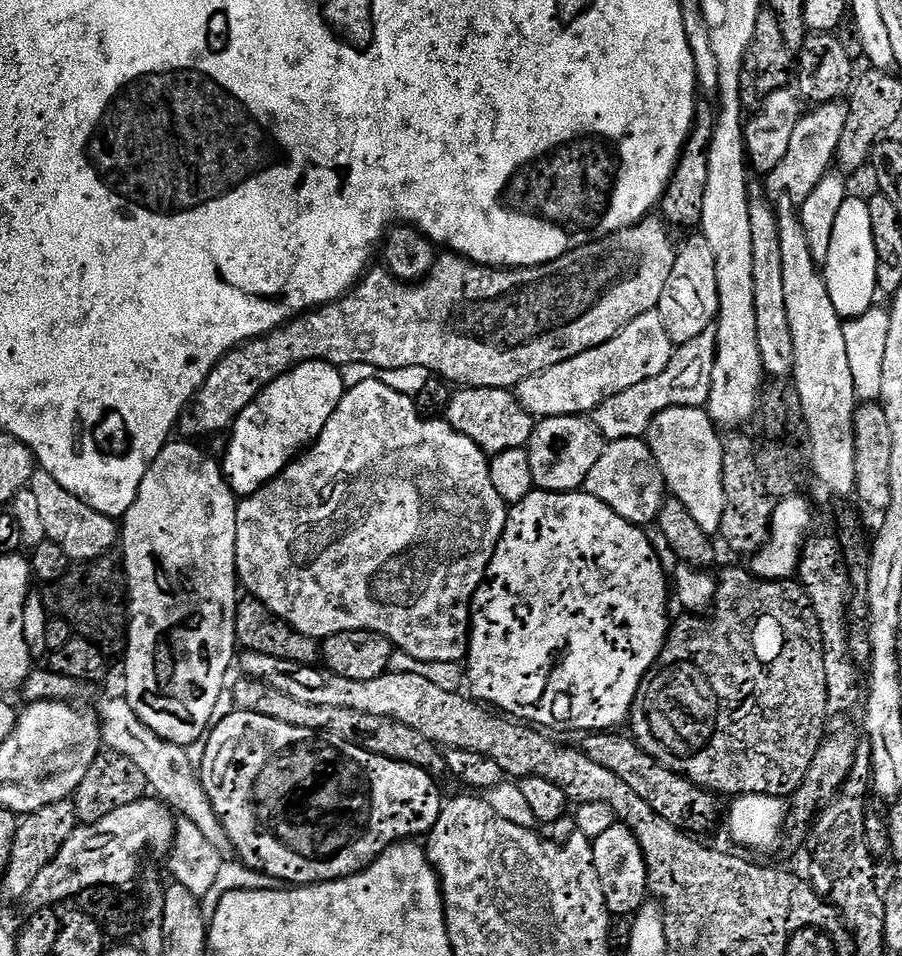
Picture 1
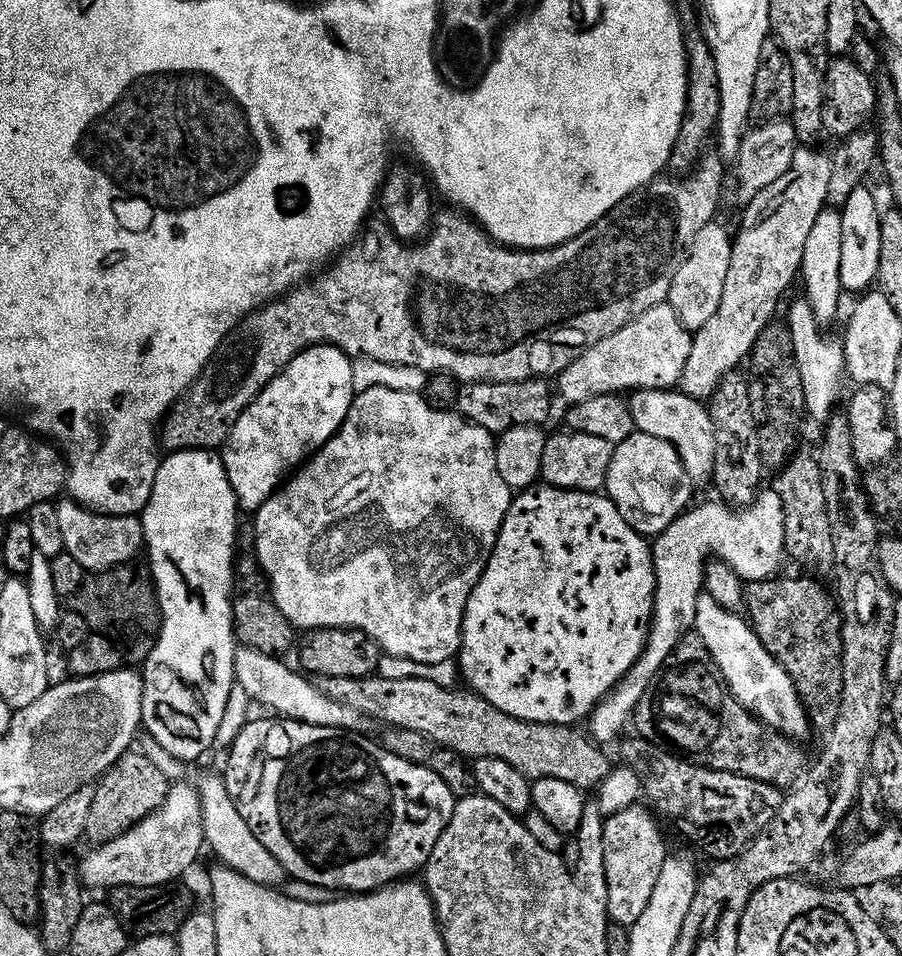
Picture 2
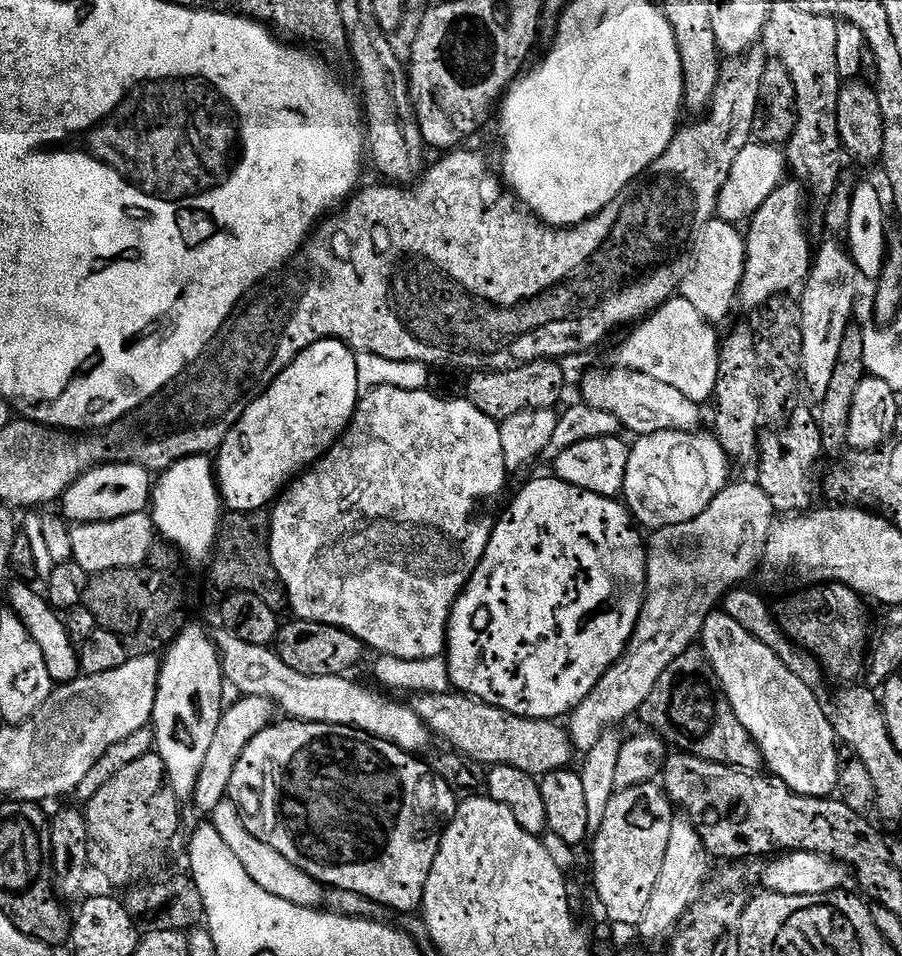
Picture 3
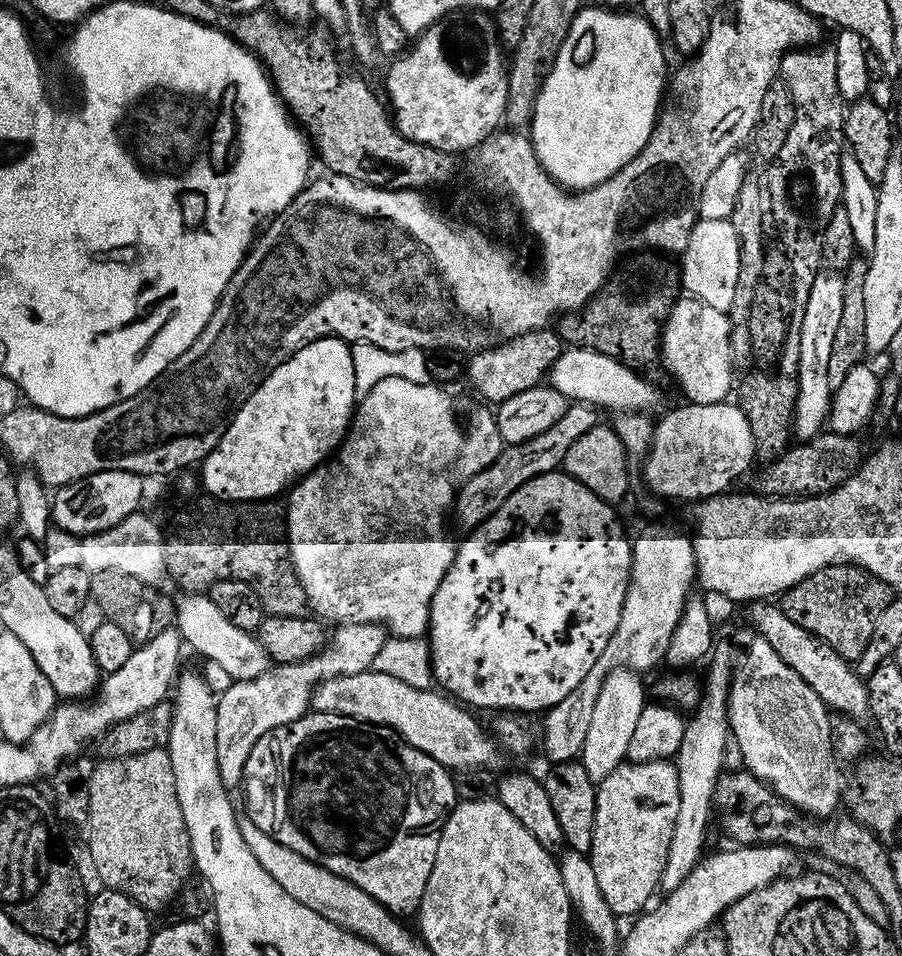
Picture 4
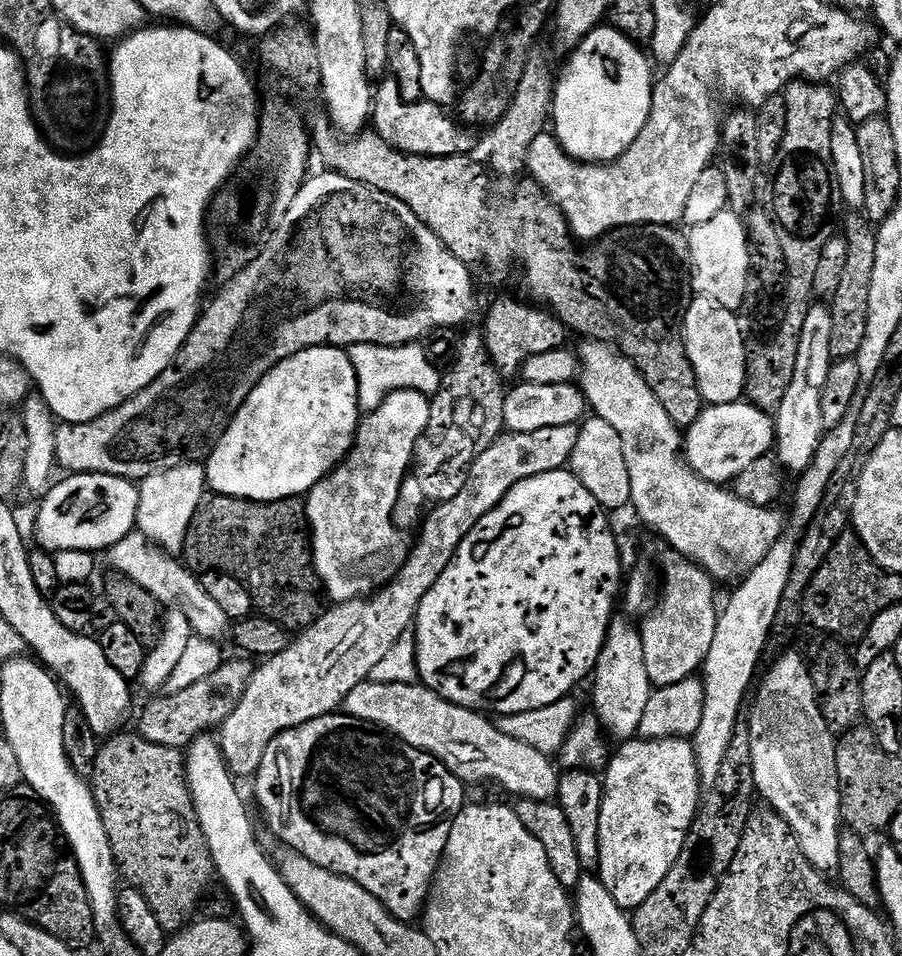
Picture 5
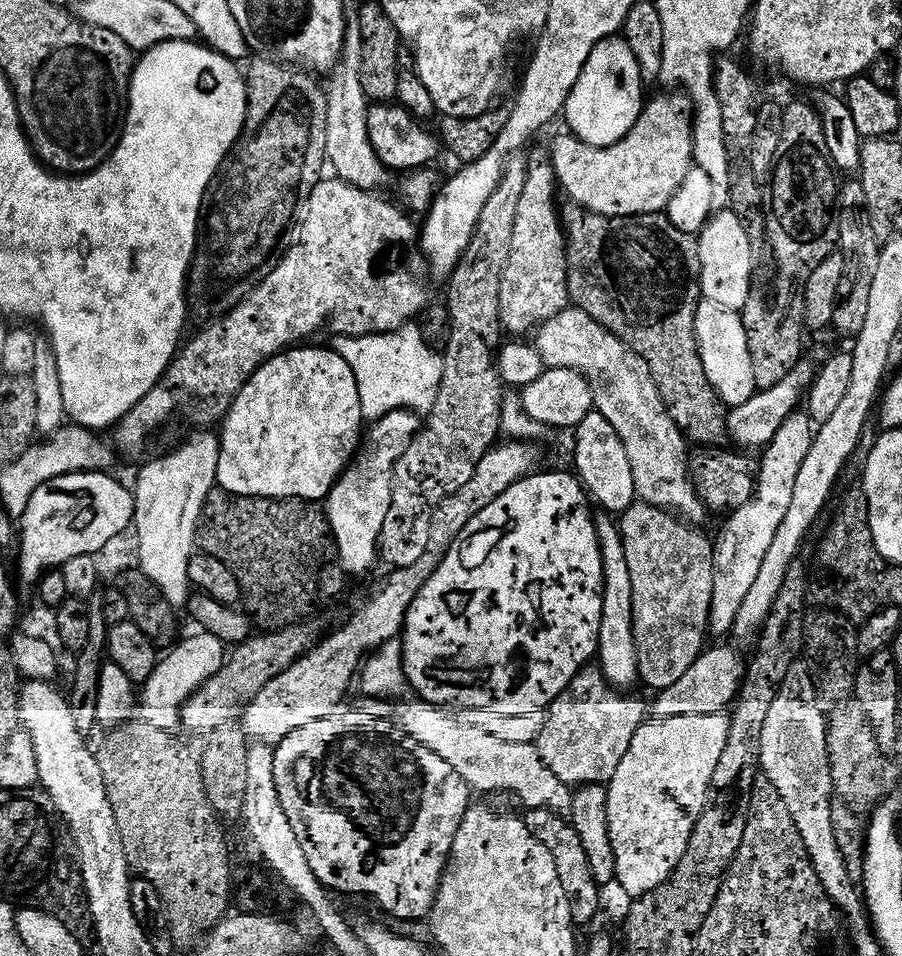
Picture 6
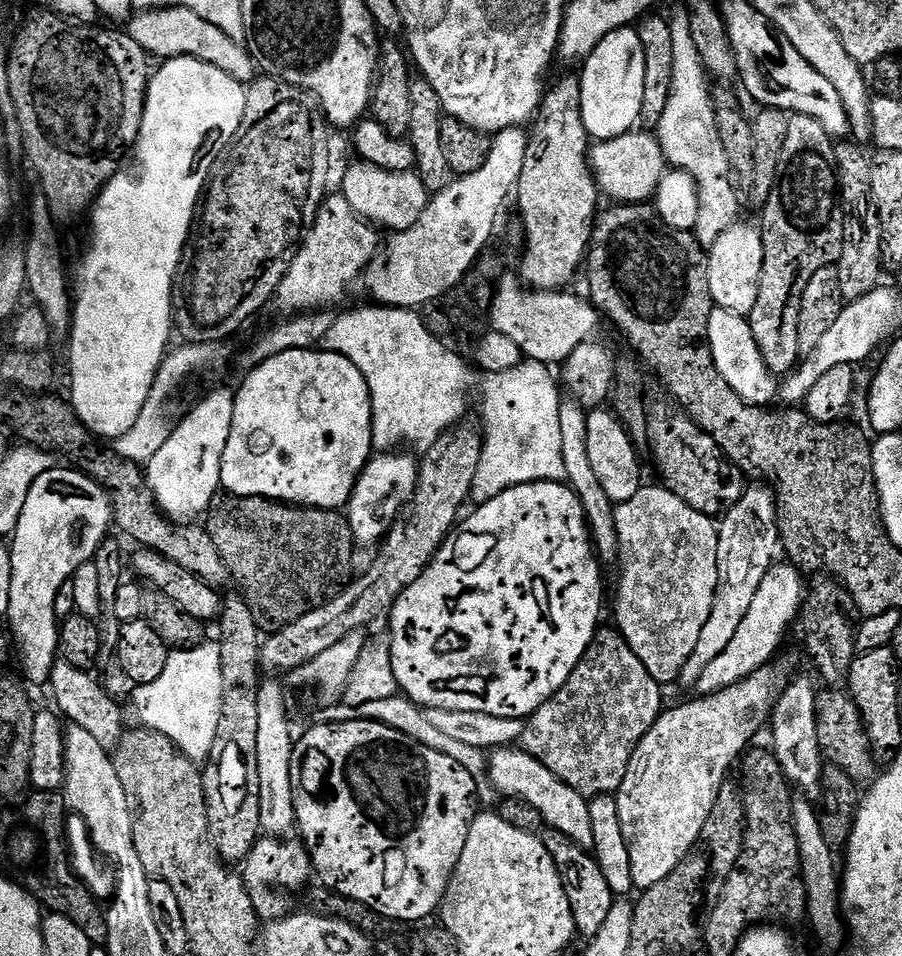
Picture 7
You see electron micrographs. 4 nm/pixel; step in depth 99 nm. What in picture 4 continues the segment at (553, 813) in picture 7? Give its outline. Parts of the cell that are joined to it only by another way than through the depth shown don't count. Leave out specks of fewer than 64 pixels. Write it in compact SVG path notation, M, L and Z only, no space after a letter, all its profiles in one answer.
M374 671L327 680L316 689L312 708L326 714L349 716L363 724L390 728L407 744L422 750L449 770L491 769L498 753L495 739L486 731L485 725L483 728L472 717L475 715L467 707L453 702L439 691L414 690L414 686L406 686L396 678Z

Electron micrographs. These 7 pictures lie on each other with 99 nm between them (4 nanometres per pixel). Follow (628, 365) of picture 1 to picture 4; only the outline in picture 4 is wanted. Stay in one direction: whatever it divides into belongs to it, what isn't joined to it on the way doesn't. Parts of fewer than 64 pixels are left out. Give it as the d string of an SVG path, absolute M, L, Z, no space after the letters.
M684 298L677 303L676 308L670 314L667 324L664 325L662 337L662 364L672 371L674 379L680 383L680 388L689 397L691 403L702 406L714 406L723 404L733 395L732 372L732 322L727 312L714 310L714 306L706 306L701 300L695 298Z

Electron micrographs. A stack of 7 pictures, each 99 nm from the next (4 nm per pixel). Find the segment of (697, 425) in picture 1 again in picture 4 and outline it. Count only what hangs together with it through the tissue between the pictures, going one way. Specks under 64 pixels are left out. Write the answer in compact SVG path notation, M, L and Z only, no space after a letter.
M575 346L569 347L562 358L558 358L550 373L551 387L562 393L569 402L587 404L597 410L613 408L616 414L655 413L655 408L660 404L660 392L644 379L648 378L606 354Z

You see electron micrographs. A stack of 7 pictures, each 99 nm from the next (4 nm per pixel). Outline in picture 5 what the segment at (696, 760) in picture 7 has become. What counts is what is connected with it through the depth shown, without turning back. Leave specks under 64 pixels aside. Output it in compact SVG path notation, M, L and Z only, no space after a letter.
M633 738L623 741L619 745L620 753L613 755L609 759L608 767L603 773L604 797L602 798L602 818L600 819L600 866L598 869L598 877L605 884L610 894L614 896L618 906L625 910L635 910L645 907L650 898L650 894L654 894L654 890L660 888L662 878L666 878L666 874L670 874L670 870L676 867L678 858L684 849L687 834L691 830L693 824L697 822L697 813L702 805L702 781L700 771L696 765L696 750L693 741L688 738L677 738L674 740L646 740L643 738Z

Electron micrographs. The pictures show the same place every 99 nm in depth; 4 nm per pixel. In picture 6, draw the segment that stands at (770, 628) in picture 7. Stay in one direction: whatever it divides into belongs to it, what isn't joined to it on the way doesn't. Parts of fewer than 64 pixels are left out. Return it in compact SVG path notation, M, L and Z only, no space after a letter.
M712 648L701 652L696 664L674 682L674 686L663 689L656 700L655 715L660 718L678 718L679 716L705 716L715 712L724 712L740 694L744 682L746 660L732 648Z

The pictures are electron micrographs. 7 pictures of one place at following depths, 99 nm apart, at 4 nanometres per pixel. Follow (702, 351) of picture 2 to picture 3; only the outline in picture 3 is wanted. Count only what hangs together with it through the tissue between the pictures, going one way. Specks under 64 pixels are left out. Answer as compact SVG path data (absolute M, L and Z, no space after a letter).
M785 182L762 202L760 209L752 215L752 219L746 228L746 239L744 241L744 274L740 278L738 289L738 304L744 308L763 309L772 296L787 293L801 283L807 277L811 266L813 249L808 249L808 236L804 233L804 196L806 200L806 189L799 182Z

